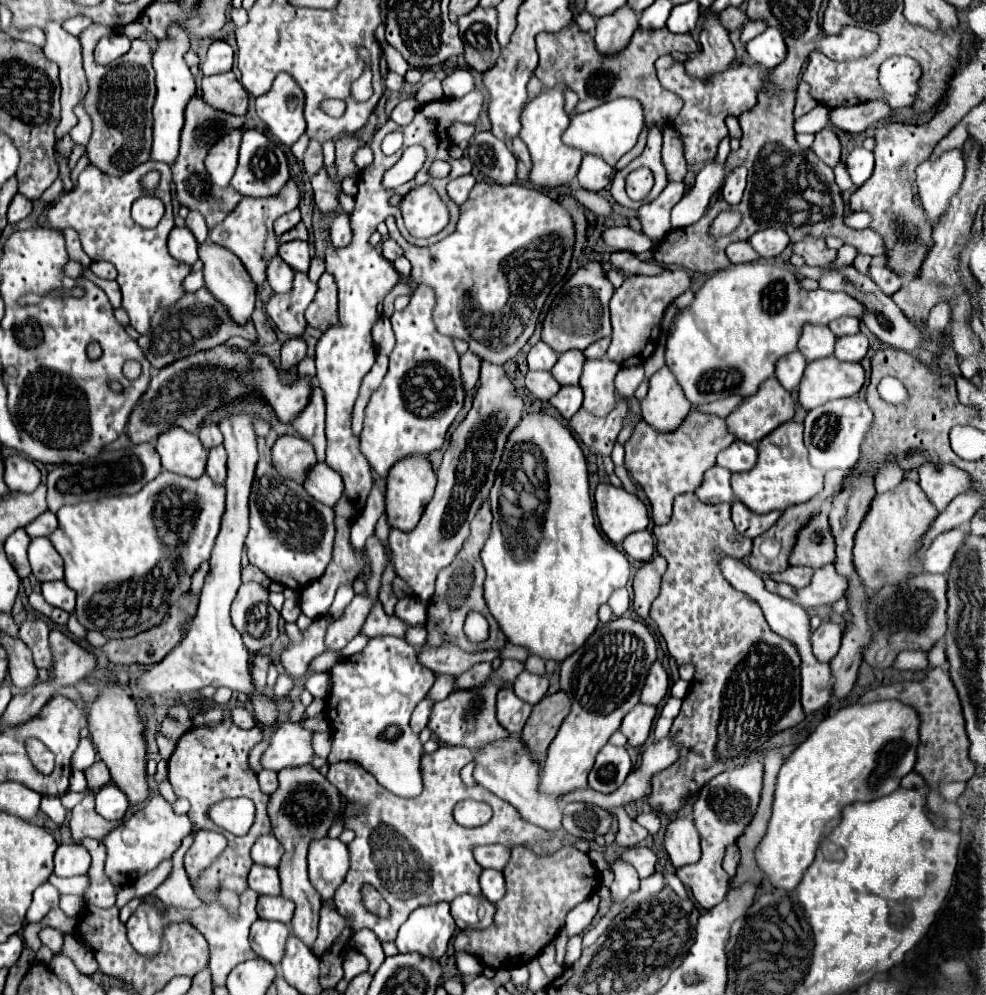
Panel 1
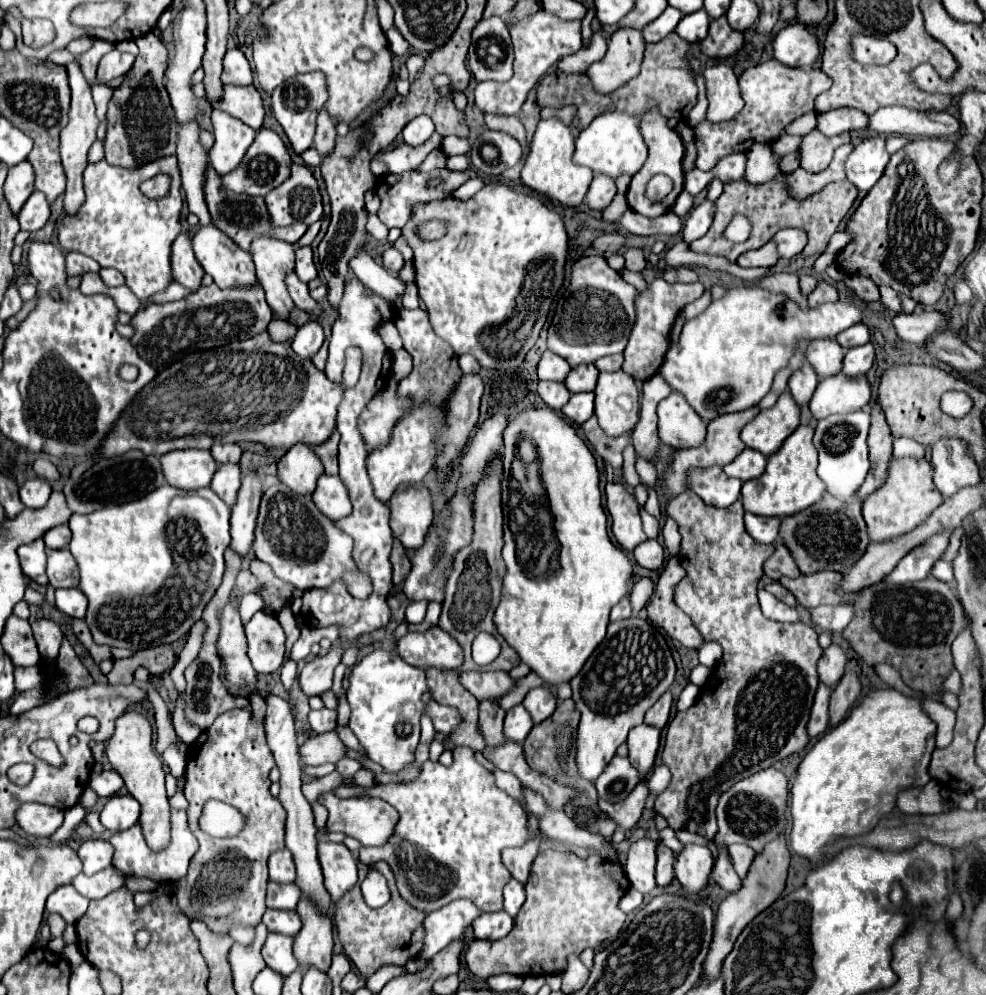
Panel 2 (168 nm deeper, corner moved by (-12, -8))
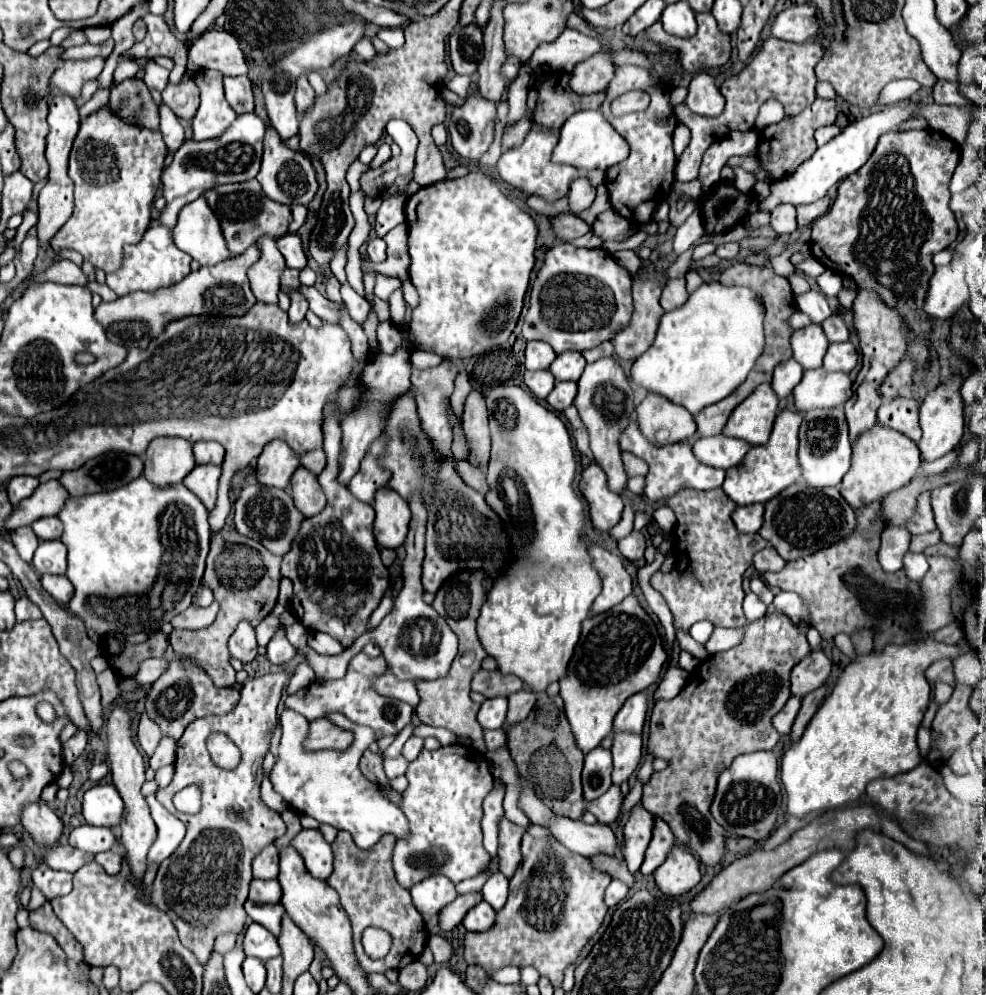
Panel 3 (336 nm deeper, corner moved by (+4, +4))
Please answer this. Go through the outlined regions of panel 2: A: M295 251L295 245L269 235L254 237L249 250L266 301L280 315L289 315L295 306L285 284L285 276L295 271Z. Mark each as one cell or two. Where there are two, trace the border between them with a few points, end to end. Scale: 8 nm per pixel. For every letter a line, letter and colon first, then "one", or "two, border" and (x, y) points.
A: one

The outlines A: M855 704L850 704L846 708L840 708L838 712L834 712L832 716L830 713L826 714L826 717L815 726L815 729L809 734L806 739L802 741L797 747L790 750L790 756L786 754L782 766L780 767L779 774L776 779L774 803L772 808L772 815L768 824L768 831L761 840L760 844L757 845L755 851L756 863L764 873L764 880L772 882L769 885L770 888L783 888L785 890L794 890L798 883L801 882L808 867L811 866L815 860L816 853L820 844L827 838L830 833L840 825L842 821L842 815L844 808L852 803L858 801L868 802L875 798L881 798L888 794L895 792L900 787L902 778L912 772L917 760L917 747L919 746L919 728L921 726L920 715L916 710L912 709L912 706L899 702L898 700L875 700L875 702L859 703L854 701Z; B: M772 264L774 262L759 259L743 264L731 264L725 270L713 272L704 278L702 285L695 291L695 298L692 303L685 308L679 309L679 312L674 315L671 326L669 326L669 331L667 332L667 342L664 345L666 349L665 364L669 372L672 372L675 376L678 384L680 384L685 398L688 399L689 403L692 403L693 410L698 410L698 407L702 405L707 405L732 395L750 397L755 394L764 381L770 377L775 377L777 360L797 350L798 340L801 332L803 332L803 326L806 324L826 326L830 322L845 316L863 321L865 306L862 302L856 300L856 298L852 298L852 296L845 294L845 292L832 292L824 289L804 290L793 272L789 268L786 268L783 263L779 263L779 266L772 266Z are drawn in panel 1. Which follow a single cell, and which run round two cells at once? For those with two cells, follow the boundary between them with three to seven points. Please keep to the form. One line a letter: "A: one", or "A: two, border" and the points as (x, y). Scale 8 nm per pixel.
A: one
B: one

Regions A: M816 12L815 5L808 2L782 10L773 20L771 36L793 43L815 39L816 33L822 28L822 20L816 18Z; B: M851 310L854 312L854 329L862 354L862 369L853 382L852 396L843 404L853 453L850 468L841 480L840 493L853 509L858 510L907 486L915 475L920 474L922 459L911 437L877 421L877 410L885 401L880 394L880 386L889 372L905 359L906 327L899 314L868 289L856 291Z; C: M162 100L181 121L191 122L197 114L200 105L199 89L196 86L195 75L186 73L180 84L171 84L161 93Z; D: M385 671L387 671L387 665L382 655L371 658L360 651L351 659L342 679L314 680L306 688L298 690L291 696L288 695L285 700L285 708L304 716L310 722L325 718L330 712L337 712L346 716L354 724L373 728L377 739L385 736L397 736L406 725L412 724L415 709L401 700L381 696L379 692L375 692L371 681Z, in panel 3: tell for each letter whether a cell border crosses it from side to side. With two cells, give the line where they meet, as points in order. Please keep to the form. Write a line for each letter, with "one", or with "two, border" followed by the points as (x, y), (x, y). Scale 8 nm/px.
A: one
B: two, border (877, 421), (873, 426), (865, 430), (852, 444)
C: one
D: one

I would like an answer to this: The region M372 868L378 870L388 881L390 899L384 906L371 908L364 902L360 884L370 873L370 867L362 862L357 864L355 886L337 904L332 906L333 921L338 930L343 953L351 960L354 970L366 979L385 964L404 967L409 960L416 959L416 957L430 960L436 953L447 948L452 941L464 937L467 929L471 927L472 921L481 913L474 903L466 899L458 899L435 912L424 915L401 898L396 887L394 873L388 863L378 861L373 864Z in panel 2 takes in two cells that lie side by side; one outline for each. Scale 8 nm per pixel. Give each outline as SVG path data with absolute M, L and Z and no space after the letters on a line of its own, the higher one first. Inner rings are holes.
M378 861L372 868L378 870L388 881L390 888L390 899L381 908L371 908L364 902L362 890L363 880L370 873L368 864L359 862L357 864L357 882L344 897L332 906L332 915L335 928L338 930L339 941L343 947L343 953L351 960L354 970L359 975L369 978L385 964L405 966L409 960L418 957L424 940L423 920L425 915L422 912L409 906L401 898L396 887L395 876L388 863Z
M458 899L425 915L424 940L418 957L430 960L436 953L447 948L452 941L464 937L472 921L480 913L474 903L466 899Z

